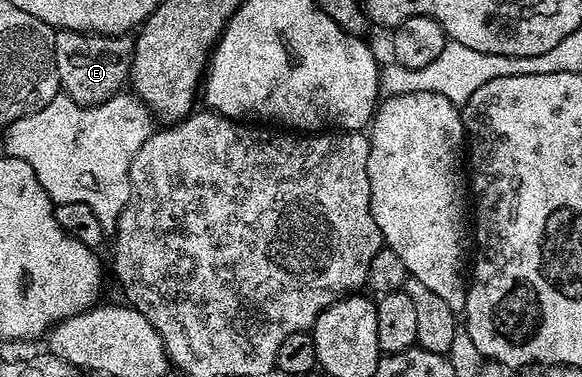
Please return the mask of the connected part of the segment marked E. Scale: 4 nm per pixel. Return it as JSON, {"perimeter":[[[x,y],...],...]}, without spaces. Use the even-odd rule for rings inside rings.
{"perimeter":[[[61,29],[54,39],[54,59],[63,96],[79,105],[100,105],[125,88],[132,72],[135,40],[128,35],[107,37],[105,33],[79,33]]]}

